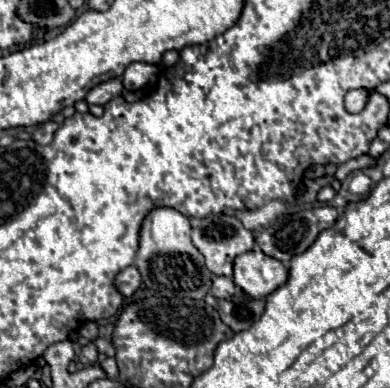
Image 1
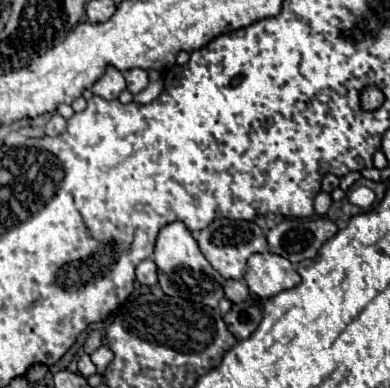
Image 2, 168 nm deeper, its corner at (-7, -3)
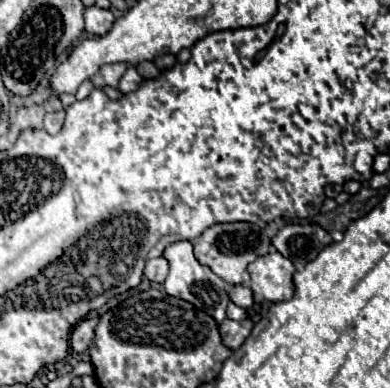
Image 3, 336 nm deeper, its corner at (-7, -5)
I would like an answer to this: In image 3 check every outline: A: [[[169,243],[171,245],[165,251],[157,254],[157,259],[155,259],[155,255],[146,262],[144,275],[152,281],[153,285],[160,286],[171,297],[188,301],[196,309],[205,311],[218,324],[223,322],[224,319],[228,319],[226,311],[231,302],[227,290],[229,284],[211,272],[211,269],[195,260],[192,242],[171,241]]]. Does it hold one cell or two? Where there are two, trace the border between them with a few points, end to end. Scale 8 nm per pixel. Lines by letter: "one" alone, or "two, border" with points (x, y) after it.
A: two, border (159, 254), (166, 259), (169, 265), (161, 285)

